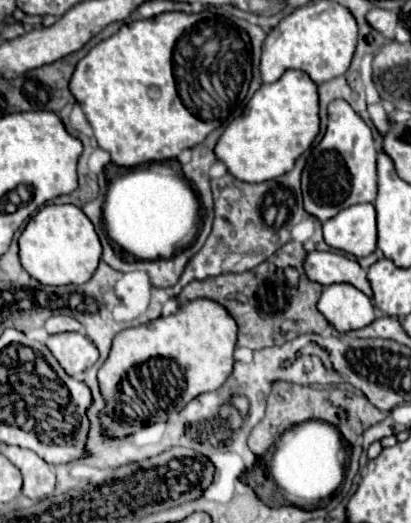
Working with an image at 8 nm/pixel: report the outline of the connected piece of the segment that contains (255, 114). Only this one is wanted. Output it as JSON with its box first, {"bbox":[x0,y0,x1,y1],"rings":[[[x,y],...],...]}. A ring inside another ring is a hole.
{"bbox":[214,70,320,182],"rings":[[[288,70],[282,74],[280,80],[272,84],[262,84],[258,92],[252,96],[252,100],[244,108],[246,112],[232,120],[222,136],[216,142],[214,154],[220,162],[226,164],[228,172],[242,182],[264,182],[272,180],[276,176],[282,176],[284,172],[292,170],[292,164],[296,158],[312,144],[320,130],[320,118],[318,118],[318,90],[316,84],[310,80],[306,72],[300,70]]]}

